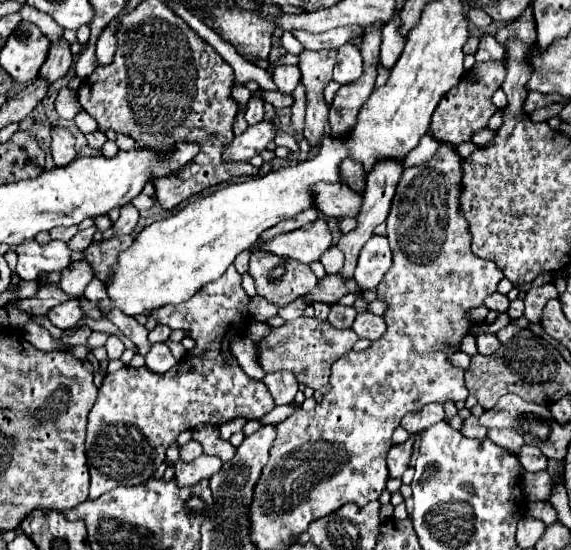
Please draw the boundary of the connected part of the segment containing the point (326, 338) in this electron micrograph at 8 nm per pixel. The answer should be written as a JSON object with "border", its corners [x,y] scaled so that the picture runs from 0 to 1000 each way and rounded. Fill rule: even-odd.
{"border":[[[518,578],[511,585],[497,585],[490,596],[480,596],[469,611],[448,622],[452,662],[462,676],[487,676],[508,673],[518,691],[546,709],[557,709],[576,696],[578,665],[599,651],[606,640],[616,636],[627,611],[620,600],[595,600],[578,585],[557,585],[553,578]]]}

